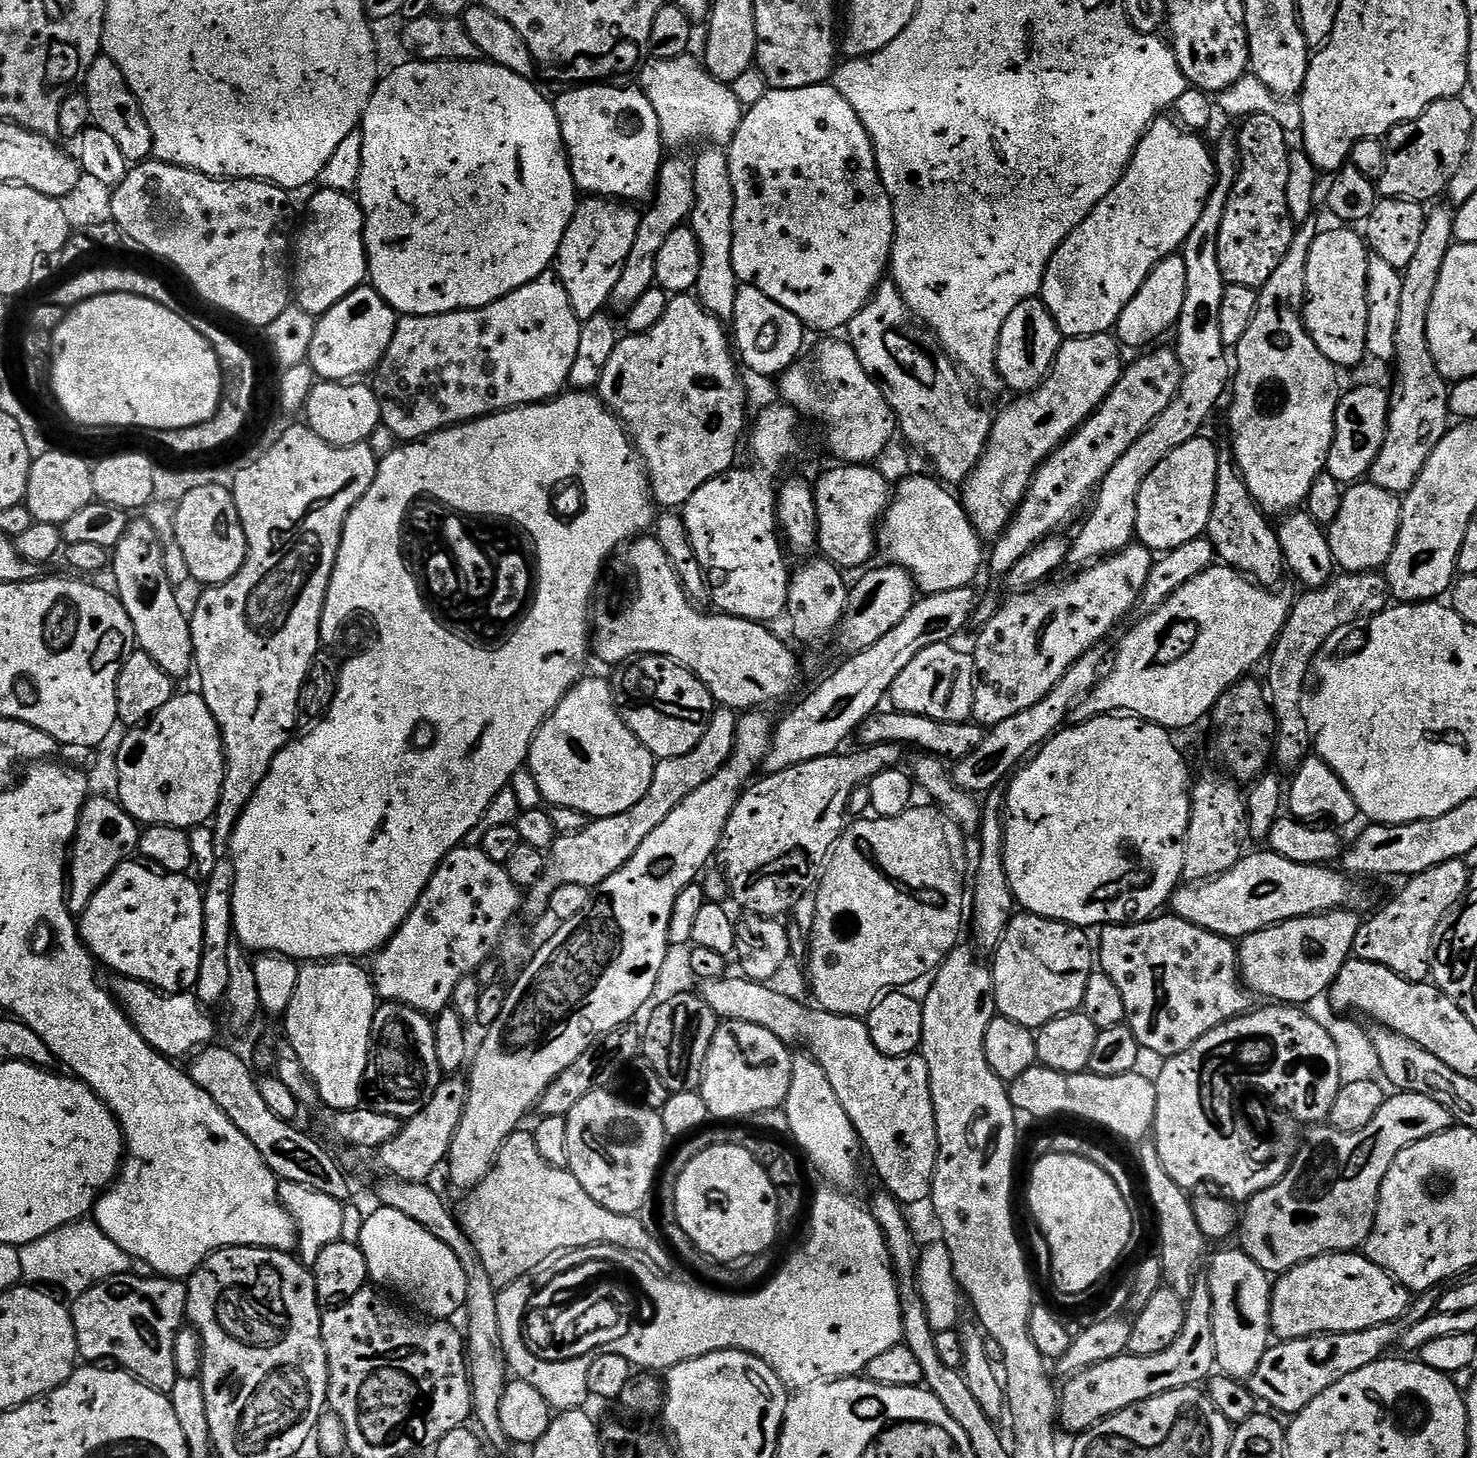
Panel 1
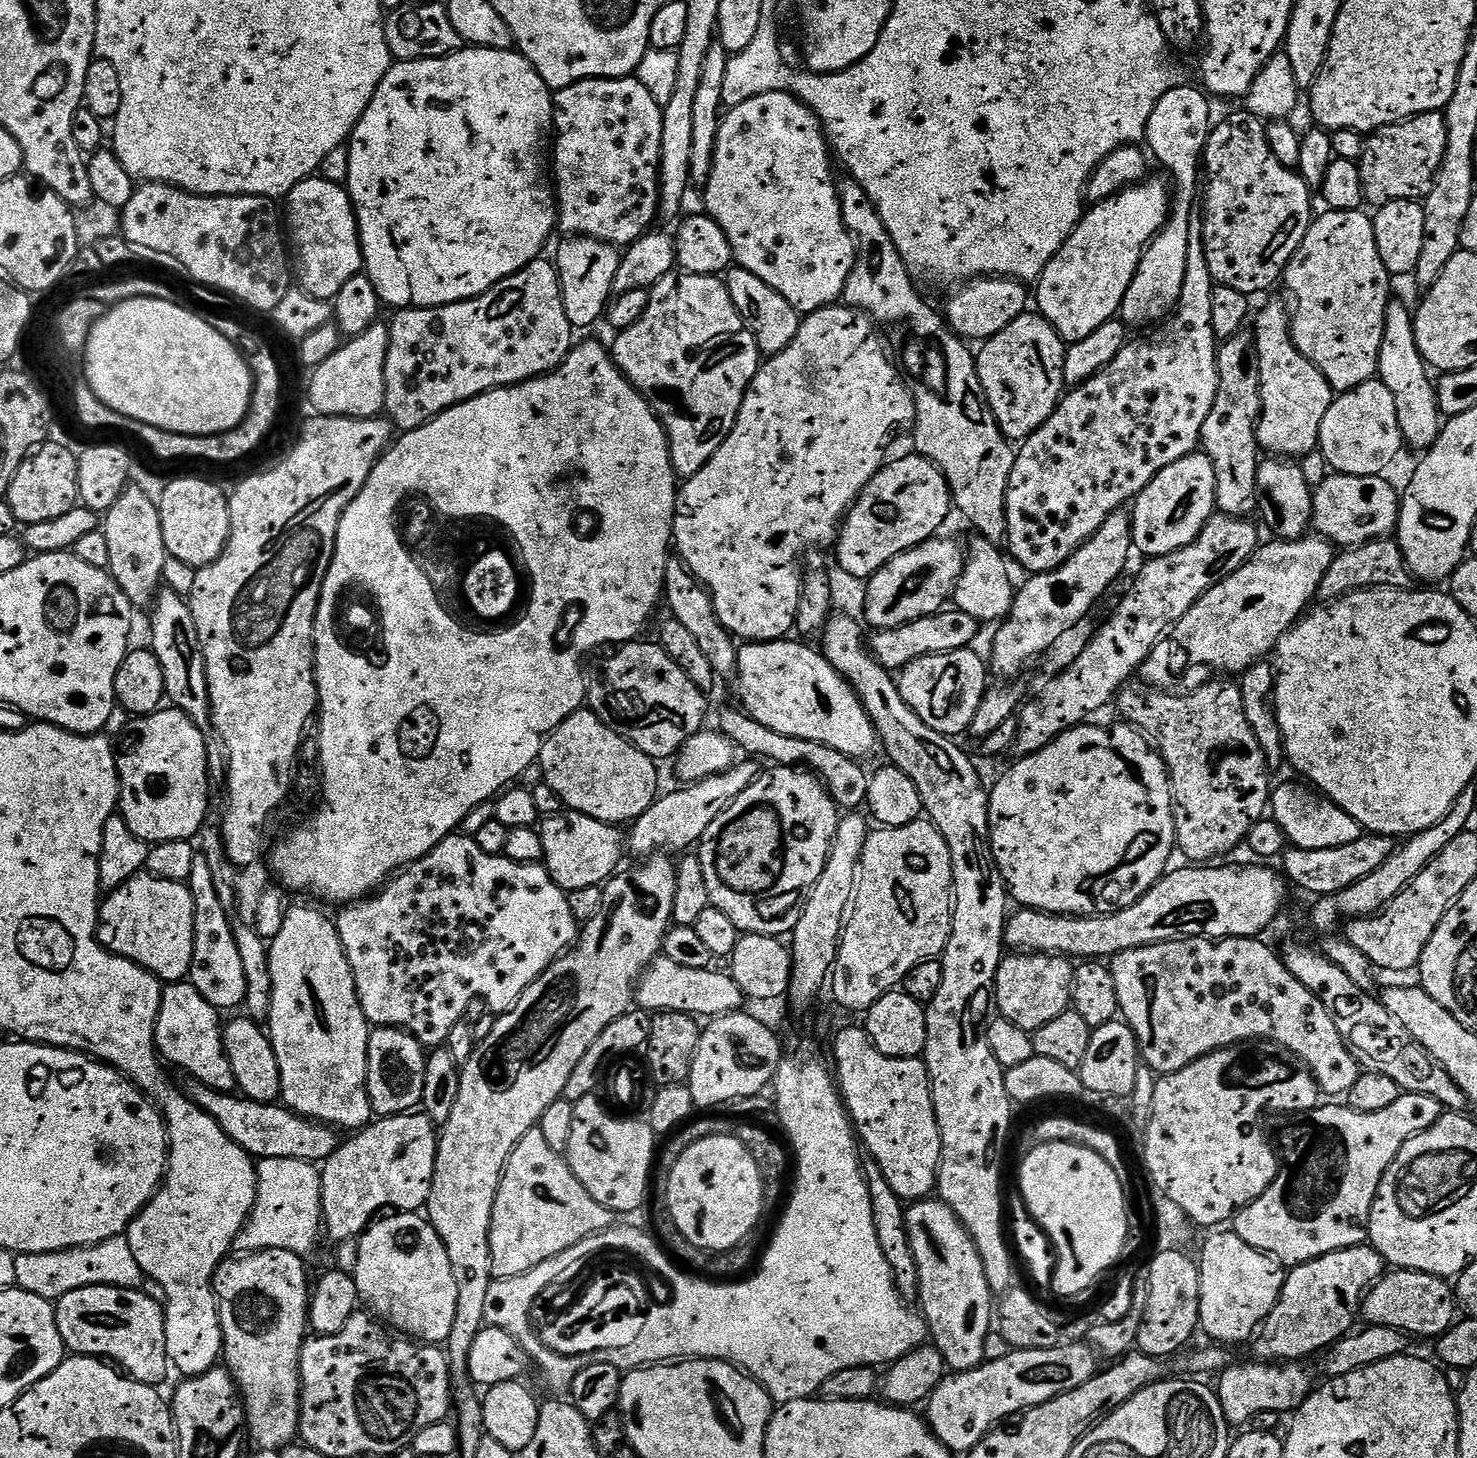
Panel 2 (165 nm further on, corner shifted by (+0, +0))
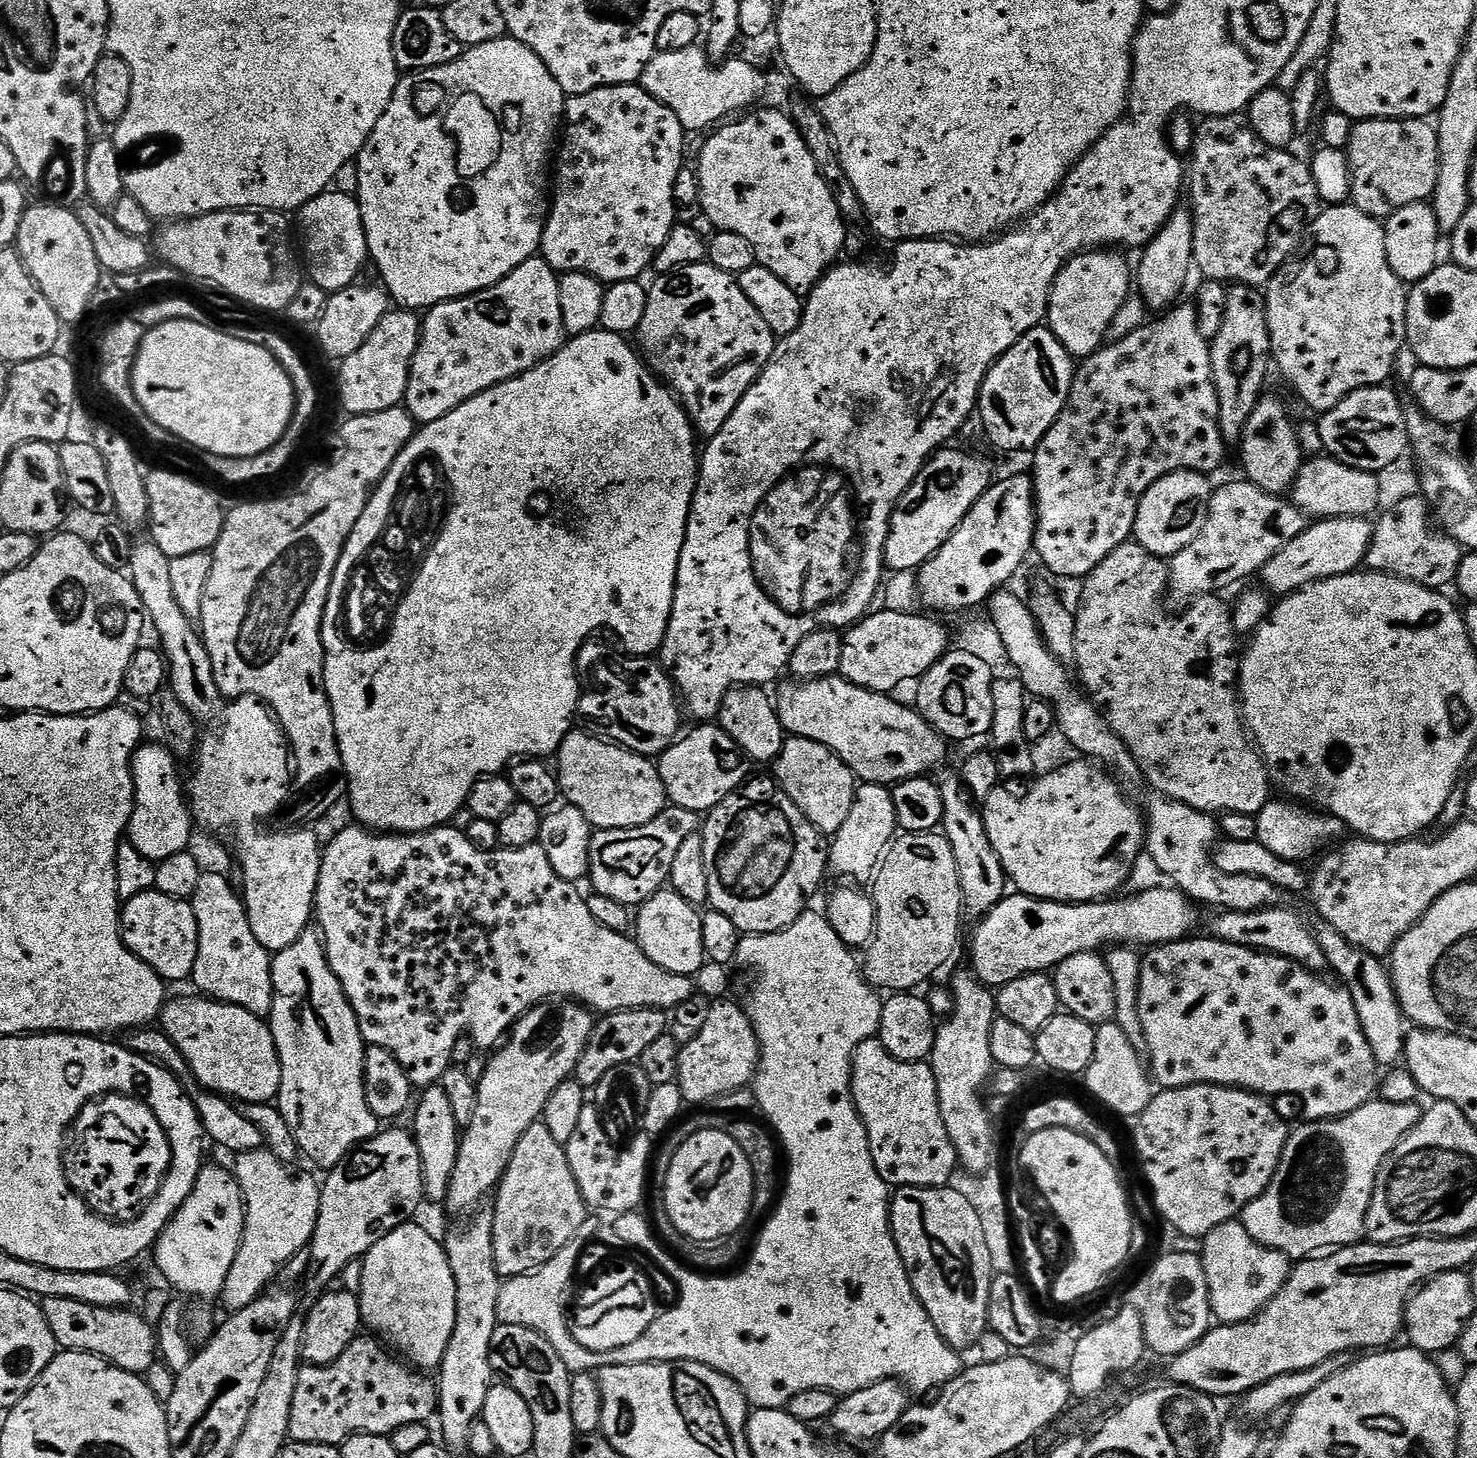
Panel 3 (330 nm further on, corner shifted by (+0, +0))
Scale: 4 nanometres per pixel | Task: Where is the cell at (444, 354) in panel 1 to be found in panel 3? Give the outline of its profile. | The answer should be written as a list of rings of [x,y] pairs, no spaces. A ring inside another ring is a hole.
[[[534,255],[509,276],[502,278],[502,282],[472,296],[447,300],[445,304],[427,309],[403,402],[403,407],[407,408],[417,425],[423,426],[450,414],[470,398],[538,367],[564,347],[566,333],[562,322],[562,302],[558,302],[559,285],[557,272],[539,255]]]

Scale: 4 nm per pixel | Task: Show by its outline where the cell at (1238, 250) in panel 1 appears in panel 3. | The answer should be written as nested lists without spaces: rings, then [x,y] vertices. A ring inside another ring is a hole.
[[[1243,115],[1234,116],[1209,116],[1199,121],[1198,127],[1195,129],[1193,138],[1192,151],[1190,160],[1192,160],[1192,168],[1190,164],[1190,188],[1192,184],[1192,204],[1190,213],[1193,222],[1193,258],[1192,262],[1195,271],[1201,272],[1204,280],[1219,280],[1225,285],[1245,284],[1251,288],[1263,289],[1268,281],[1272,279],[1272,275],[1288,261],[1288,257],[1292,255],[1300,246],[1300,241],[1304,238],[1304,233],[1308,227],[1315,222],[1316,217],[1322,211],[1322,201],[1318,194],[1318,186],[1314,186],[1314,178],[1312,177],[1311,167],[1307,163],[1304,164],[1296,156],[1291,156],[1291,151],[1283,148],[1272,148],[1268,144],[1263,144],[1259,134],[1253,130],[1251,124]]]

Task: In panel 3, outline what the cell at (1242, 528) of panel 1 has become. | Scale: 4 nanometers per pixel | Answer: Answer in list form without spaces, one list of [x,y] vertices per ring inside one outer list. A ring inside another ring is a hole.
[[[1245,284],[1228,288],[1226,318],[1222,330],[1210,342],[1212,349],[1212,380],[1218,394],[1218,422],[1225,441],[1239,441],[1250,414],[1262,399],[1264,379],[1270,372],[1272,343],[1268,329],[1268,302],[1265,293]]]

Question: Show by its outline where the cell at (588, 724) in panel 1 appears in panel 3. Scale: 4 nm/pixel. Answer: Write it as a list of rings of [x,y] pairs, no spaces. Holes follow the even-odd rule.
[[[583,731],[569,732],[560,743],[558,779],[563,799],[580,810],[591,827],[596,830],[637,828],[646,826],[646,822],[654,822],[654,818],[658,818],[658,814],[662,814],[662,810],[670,804],[659,767],[647,756],[639,756],[629,748],[621,748],[620,745],[613,744],[591,731]]]

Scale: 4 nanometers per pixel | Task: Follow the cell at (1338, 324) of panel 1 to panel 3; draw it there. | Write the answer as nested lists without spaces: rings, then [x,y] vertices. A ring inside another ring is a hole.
[[[1351,202],[1325,207],[1304,233],[1299,248],[1266,285],[1275,371],[1277,368],[1284,375],[1301,402],[1309,404],[1316,414],[1329,412],[1360,388],[1387,385],[1400,351],[1406,348],[1408,293],[1406,285],[1390,270],[1390,262],[1386,262],[1383,223],[1377,217],[1367,216]]]

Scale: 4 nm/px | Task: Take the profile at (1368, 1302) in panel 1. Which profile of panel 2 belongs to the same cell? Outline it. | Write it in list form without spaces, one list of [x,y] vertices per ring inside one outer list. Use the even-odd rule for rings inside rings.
[[[1392,1270],[1368,1289],[1362,1305],[1362,1316],[1368,1324],[1390,1326],[1412,1338],[1439,1338],[1447,1328],[1456,1323],[1458,1301],[1453,1285],[1445,1277]]]

